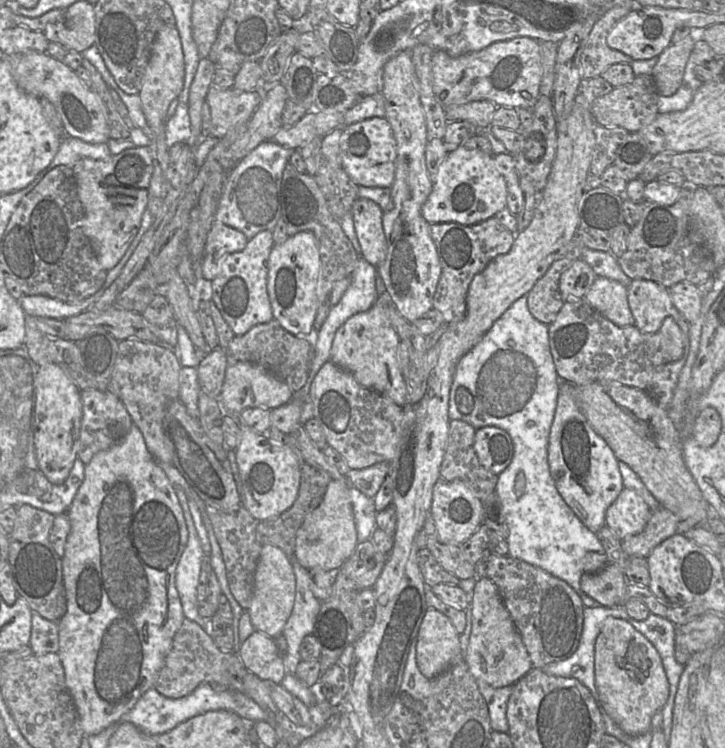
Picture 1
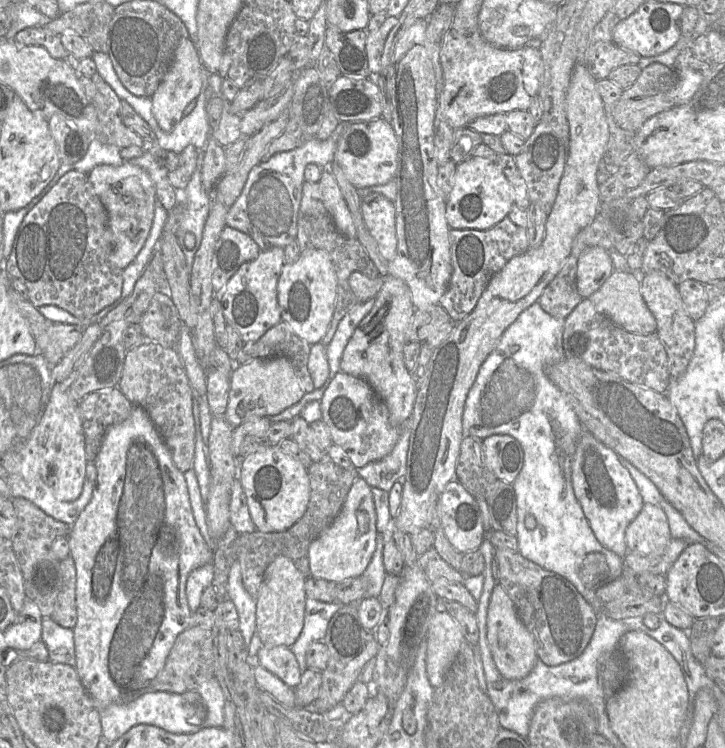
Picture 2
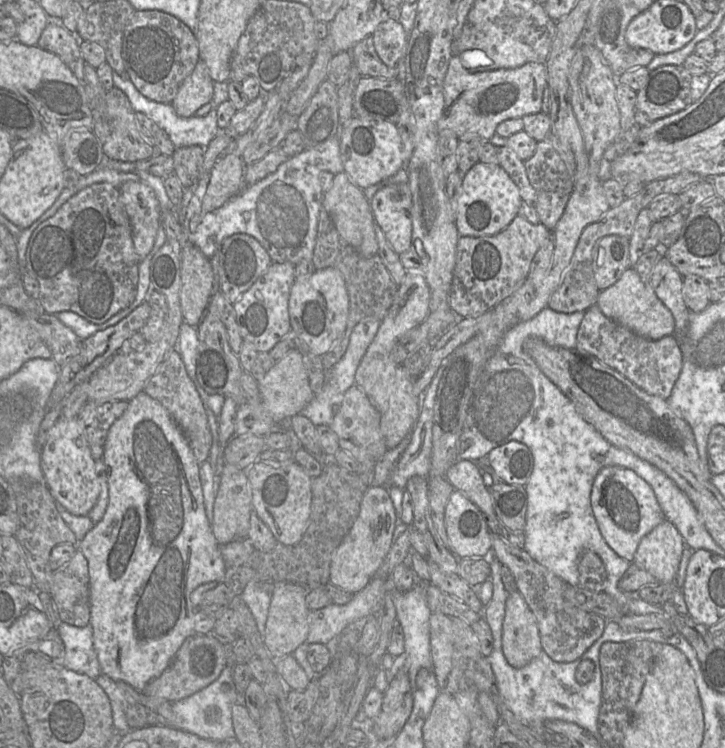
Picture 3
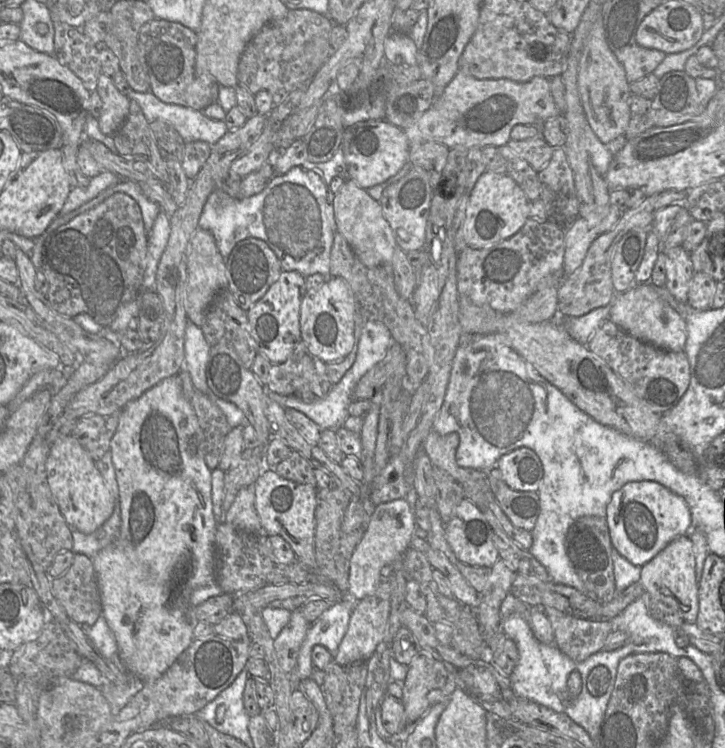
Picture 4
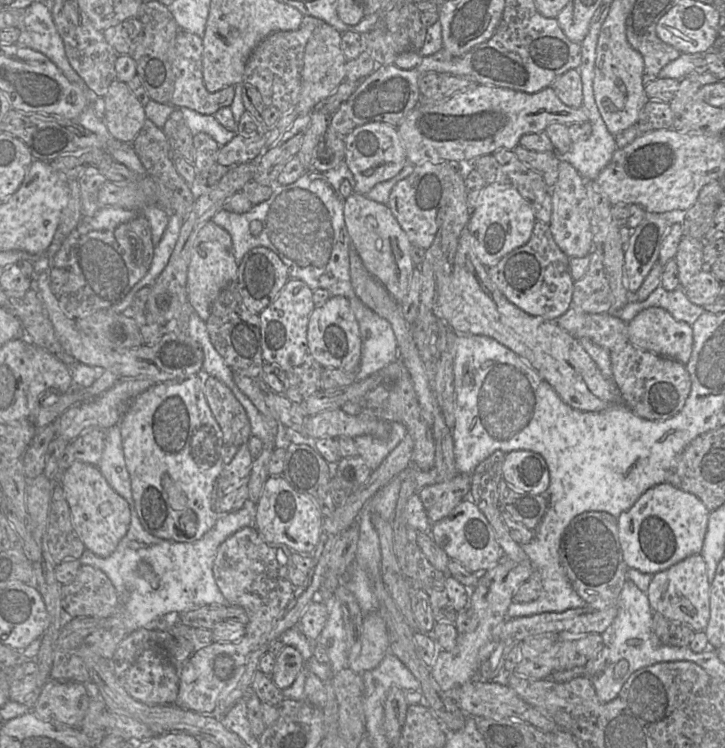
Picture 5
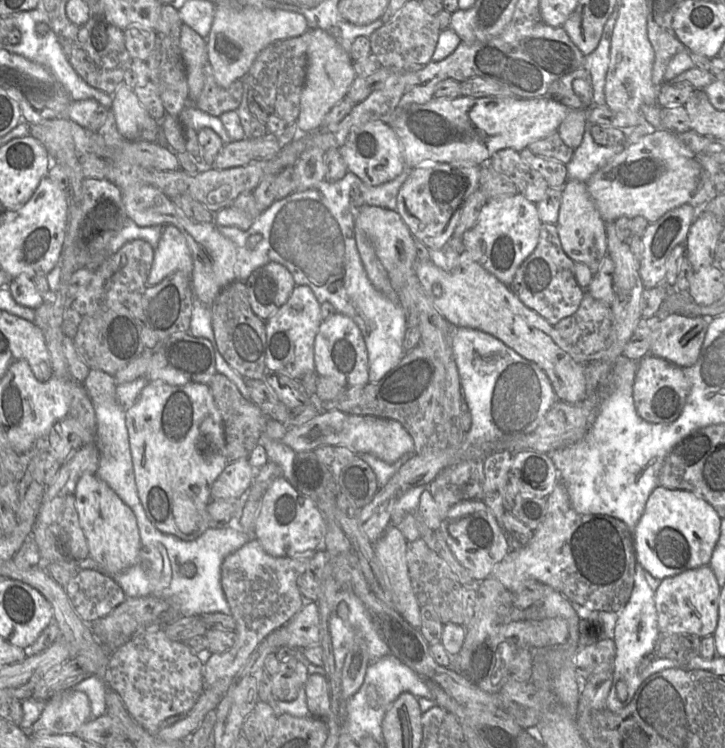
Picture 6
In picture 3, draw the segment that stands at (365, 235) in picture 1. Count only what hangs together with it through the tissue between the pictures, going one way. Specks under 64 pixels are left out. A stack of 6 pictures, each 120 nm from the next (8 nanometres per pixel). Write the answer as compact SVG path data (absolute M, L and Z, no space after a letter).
M408 183L386 186L377 191L370 200L376 225L399 255L411 245L411 204Z

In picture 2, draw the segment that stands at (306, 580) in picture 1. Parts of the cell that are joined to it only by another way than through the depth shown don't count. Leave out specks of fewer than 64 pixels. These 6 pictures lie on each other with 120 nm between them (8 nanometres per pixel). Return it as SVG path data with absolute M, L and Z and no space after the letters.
M306 598L301 633L297 640L290 647L287 647L293 654L296 666L300 671L306 668L304 663L306 647L313 642L323 640L329 620L341 606L338 602L323 603Z

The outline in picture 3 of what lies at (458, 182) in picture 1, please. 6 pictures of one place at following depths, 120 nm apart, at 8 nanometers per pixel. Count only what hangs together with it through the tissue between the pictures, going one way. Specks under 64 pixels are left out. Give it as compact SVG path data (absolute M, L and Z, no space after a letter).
M479 161L462 179L461 195L455 210L457 231L460 236L494 236L518 216L522 202L518 187L500 165Z

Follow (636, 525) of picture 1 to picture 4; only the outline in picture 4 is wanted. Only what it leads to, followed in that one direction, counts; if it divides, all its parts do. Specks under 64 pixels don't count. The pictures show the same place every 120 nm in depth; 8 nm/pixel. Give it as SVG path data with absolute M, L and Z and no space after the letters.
M688 535L675 538L641 567L640 584L645 592L676 610L684 621L689 623L696 623L699 611L698 582L695 572L695 555Z

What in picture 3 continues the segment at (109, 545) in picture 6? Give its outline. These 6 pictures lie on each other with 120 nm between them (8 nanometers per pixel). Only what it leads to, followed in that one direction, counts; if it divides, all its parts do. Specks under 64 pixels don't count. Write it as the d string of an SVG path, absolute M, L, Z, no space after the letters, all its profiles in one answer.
M61 416L55 422L41 447L40 459L45 483L56 502L73 515L87 515L98 500L101 486L95 471L95 461L78 418Z

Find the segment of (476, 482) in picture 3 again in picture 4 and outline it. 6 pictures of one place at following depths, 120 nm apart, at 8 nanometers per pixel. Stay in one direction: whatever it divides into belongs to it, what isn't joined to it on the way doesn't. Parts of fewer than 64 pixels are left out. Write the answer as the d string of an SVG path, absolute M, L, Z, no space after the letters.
M434 430L424 440L423 450L433 465L452 476L460 485L466 480L484 481L487 471L462 468L456 462L456 450L459 445L457 433L440 434Z

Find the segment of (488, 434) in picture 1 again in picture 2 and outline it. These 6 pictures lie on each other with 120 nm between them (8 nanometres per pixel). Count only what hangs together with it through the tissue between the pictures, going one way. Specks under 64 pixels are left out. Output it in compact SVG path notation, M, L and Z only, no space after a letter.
M494 434L482 440L484 461L500 480L513 483L524 464L524 452L517 439L507 434Z

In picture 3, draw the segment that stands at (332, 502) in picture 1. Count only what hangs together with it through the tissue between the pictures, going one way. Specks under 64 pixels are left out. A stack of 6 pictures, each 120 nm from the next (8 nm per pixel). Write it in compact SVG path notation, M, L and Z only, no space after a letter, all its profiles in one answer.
M372 485L365 490L359 514L331 560L329 583L352 594L361 591L377 574L390 551L395 529L400 522L386 489Z

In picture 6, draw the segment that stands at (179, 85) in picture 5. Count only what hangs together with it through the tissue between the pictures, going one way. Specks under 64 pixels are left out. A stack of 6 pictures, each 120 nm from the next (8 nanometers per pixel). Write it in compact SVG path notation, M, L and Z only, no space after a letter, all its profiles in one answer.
M208 62L204 67L204 87L193 105L211 116L219 117L227 111L236 111L242 94L241 80L235 80L228 88L218 86Z

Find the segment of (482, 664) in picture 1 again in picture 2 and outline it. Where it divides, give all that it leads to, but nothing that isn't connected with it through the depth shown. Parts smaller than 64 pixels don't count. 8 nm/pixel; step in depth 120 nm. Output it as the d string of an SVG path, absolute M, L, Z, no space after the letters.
M498 583L491 592L487 611L487 642L493 661L499 673L508 680L518 680L527 676L538 661L535 641L520 620L515 605L506 591Z

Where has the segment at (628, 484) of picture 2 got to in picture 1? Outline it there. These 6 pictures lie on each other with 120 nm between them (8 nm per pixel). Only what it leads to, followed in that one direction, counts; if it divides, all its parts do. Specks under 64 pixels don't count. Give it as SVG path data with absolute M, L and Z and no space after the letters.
M561 381L548 439L548 464L555 486L575 515L592 532L605 525L609 506L624 488L618 459L587 421L572 395L573 385Z

